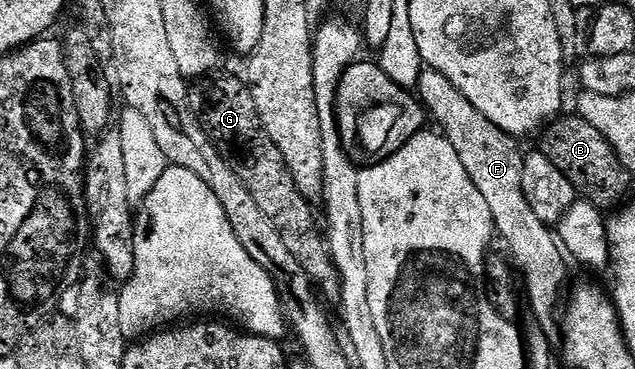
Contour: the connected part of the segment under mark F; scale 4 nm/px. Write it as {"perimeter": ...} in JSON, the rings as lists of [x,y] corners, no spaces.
{"perimeter":[[[422,70],[415,88],[422,107],[438,123],[440,134],[459,153],[459,161],[463,161],[463,169],[467,169],[467,177],[475,181],[475,189],[483,193],[483,201],[487,201],[487,209],[491,209],[493,226],[499,239],[509,246],[507,252],[527,296],[527,307],[531,310],[531,318],[540,325],[545,334],[553,337],[559,331],[559,312],[563,307],[563,296],[566,294],[565,282],[569,279],[569,271],[565,268],[566,256],[563,254],[558,237],[535,213],[527,199],[523,197],[523,161],[525,155],[516,138],[509,135],[495,121],[487,121],[443,73]]]}

